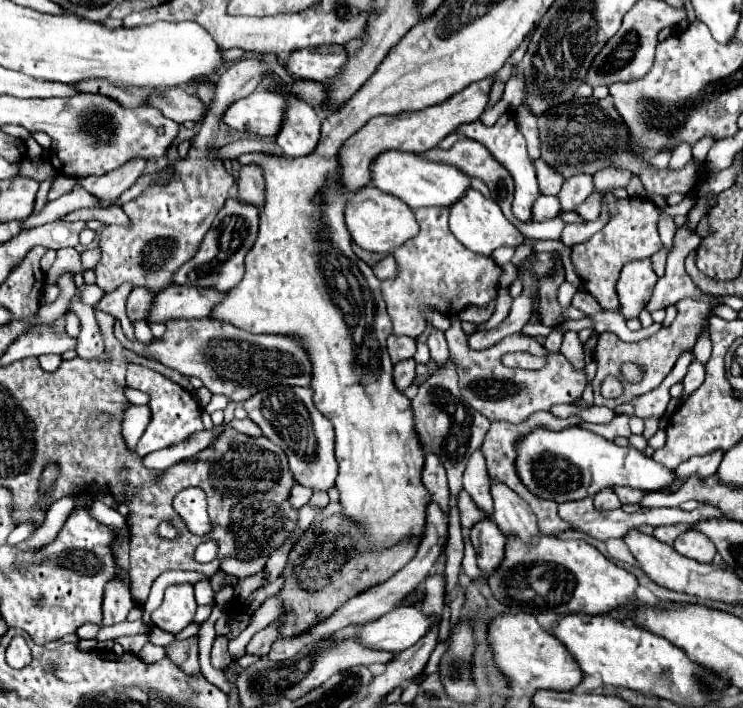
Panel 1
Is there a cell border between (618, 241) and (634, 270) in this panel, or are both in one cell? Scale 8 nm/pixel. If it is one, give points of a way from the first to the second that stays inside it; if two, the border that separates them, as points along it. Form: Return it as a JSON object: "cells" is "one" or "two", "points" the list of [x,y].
{"cells":"two","points":[[619,308],[620,303],[616,286],[623,267],[629,261],[646,259],[647,257],[651,258]]}

